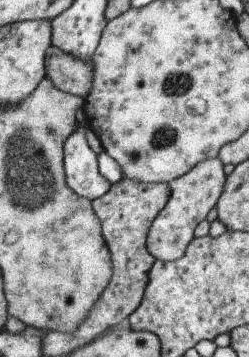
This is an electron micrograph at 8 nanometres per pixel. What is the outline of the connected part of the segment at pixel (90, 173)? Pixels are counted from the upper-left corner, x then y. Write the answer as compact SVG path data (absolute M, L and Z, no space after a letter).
M79 122L64 142L64 175L67 186L73 192L94 201L103 196L112 183L99 172L98 154L89 147L86 127L85 122Z

